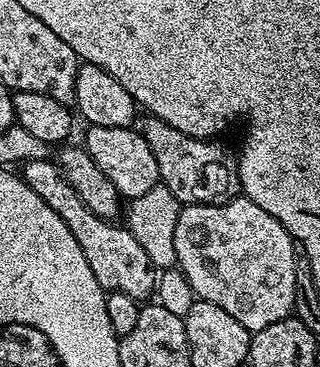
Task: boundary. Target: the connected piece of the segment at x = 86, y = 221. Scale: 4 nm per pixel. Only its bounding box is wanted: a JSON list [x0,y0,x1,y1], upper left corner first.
[22,158,157,300]

